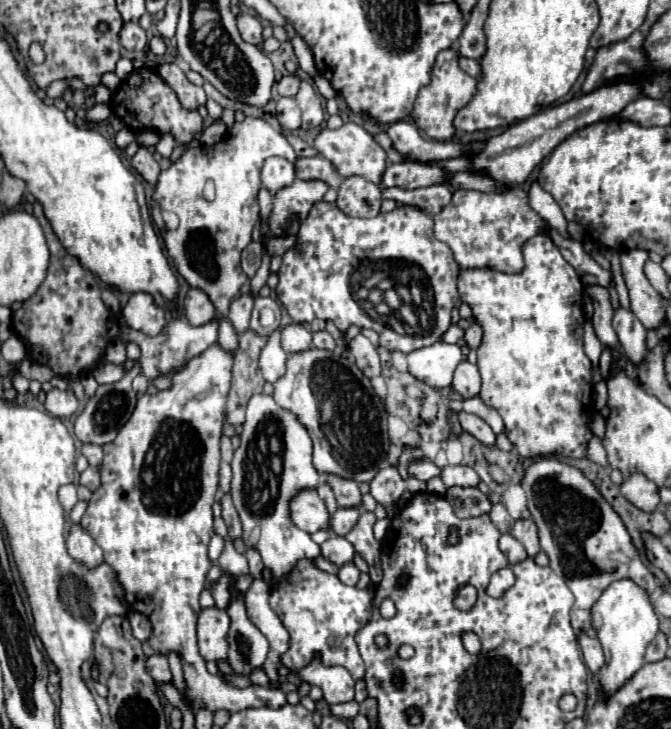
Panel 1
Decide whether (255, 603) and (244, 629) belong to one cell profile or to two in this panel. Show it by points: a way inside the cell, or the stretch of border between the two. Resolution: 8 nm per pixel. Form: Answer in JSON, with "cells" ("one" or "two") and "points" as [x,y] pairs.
{"cells":"two","points":[[244,599],[248,618],[269,640],[269,652],[262,669]]}

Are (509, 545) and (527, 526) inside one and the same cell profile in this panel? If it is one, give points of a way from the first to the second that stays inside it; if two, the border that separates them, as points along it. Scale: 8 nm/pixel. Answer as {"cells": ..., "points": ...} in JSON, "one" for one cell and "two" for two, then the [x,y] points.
{"cells":"two","points":[[509,533],[522,543],[529,557]]}

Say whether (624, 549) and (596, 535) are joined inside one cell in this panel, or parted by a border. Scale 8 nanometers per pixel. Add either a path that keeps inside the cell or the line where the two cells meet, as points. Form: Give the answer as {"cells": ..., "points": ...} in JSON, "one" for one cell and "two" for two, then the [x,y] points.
{"cells":"one","points":[[620,537],[610,535]]}

